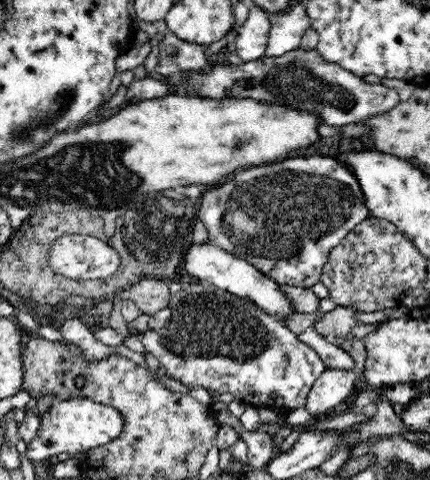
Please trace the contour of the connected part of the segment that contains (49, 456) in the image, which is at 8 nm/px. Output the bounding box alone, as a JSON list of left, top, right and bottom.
[26,396,125,464]

